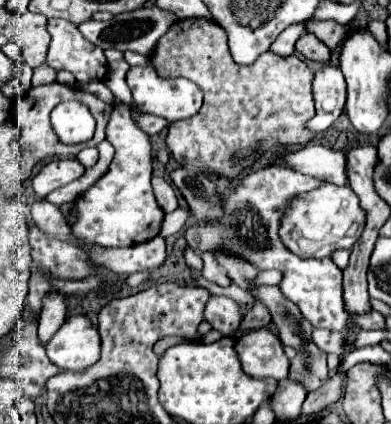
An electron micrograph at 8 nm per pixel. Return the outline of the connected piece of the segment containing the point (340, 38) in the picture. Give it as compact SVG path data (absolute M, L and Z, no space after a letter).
M312 20L312 22L308 22L308 32L318 34L318 38L320 38L330 50L334 50L336 46L340 46L354 30L358 30L358 28L342 26L342 24L334 22L334 20L324 20L324 22Z

